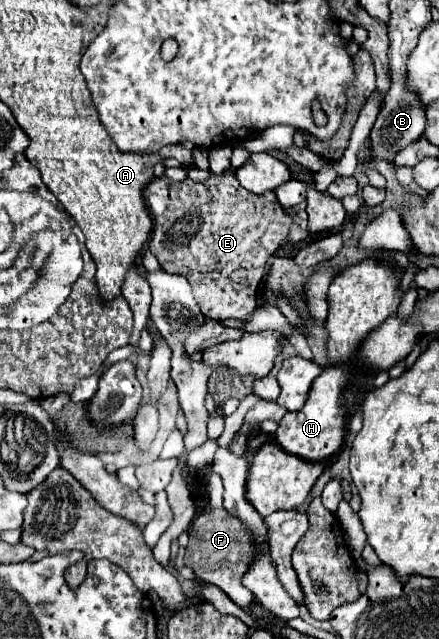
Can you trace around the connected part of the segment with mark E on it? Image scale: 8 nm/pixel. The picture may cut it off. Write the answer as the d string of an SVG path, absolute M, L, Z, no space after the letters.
M211 175L207 181L203 183L197 183L197 181L191 181L191 179L185 179L185 181L171 181L169 177L157 177L153 179L145 191L143 191L143 197L145 197L145 203L149 207L149 213L151 213L151 219L153 219L153 233L151 233L151 239L149 239L149 249L155 253L159 265L163 267L163 271L167 273L175 273L175 275L185 275L187 281L191 283L193 287L193 293L195 293L195 301L201 309L201 313L207 317L207 319L239 319L239 321L245 321L257 307L257 287L259 283L263 281L265 273L267 273L267 259L285 243L287 235L289 235L289 227L291 227L291 215L279 205L277 197L273 191L269 191L267 195L251 195L249 191L245 191L239 181L235 179L235 175Z

